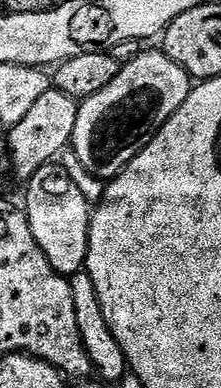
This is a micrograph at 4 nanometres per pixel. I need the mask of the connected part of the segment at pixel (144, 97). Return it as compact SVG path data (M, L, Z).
M161 49L143 50L142 54L134 56L128 63L119 66L116 77L100 89L100 93L92 93L92 97L81 100L78 105L76 129L72 140L72 150L80 163L100 180L115 179L127 165L133 161L145 147L156 137L156 133L184 105L184 101L192 90L190 74L172 57L168 57Z

